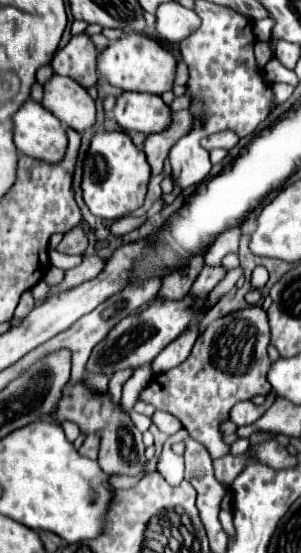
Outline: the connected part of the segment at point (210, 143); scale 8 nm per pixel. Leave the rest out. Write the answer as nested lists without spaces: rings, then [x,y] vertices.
[[[221,131],[221,133],[217,133],[217,135],[211,135],[211,137],[203,139],[201,145],[203,145],[205,149],[217,149],[217,147],[223,147],[223,149],[229,151],[231,147],[237,145],[237,141],[239,141],[239,137],[237,137],[233,131]]]

